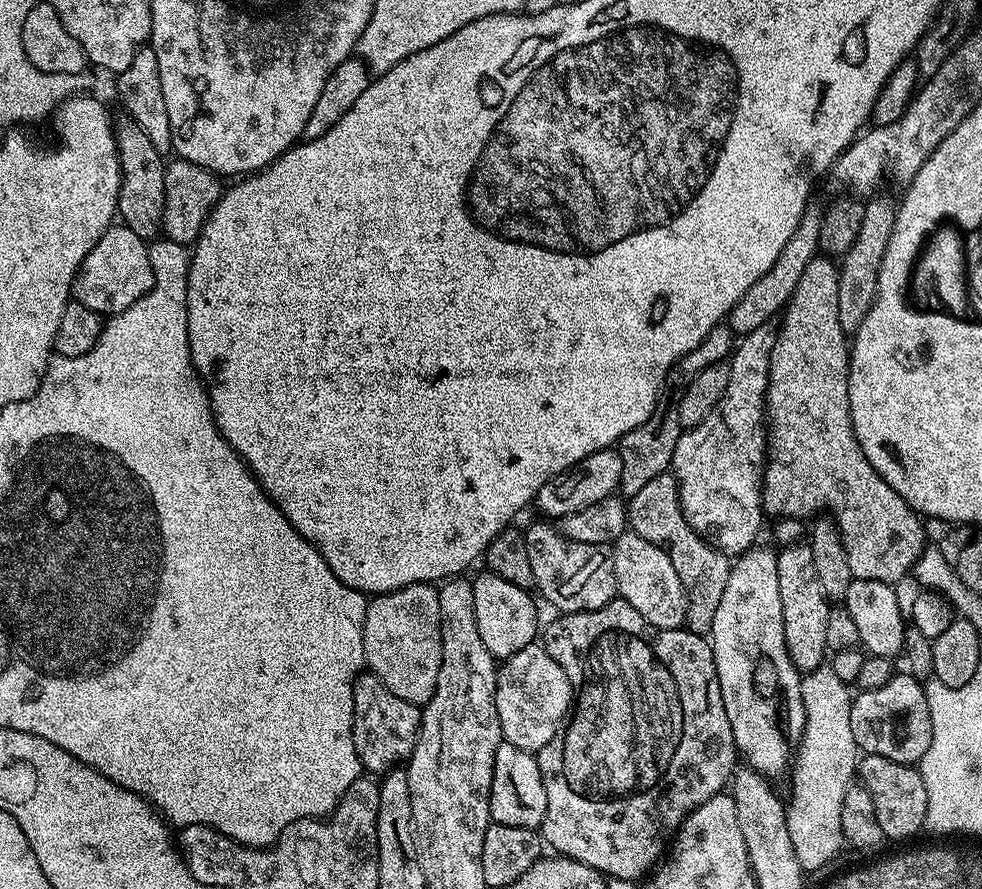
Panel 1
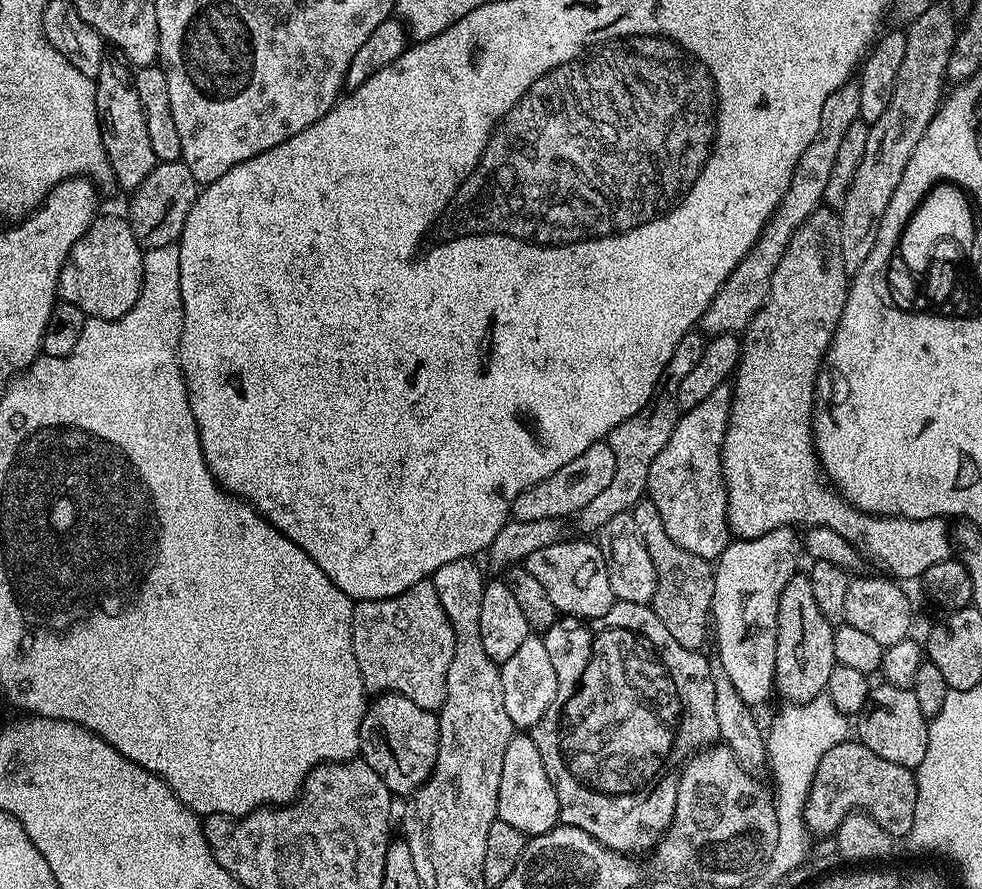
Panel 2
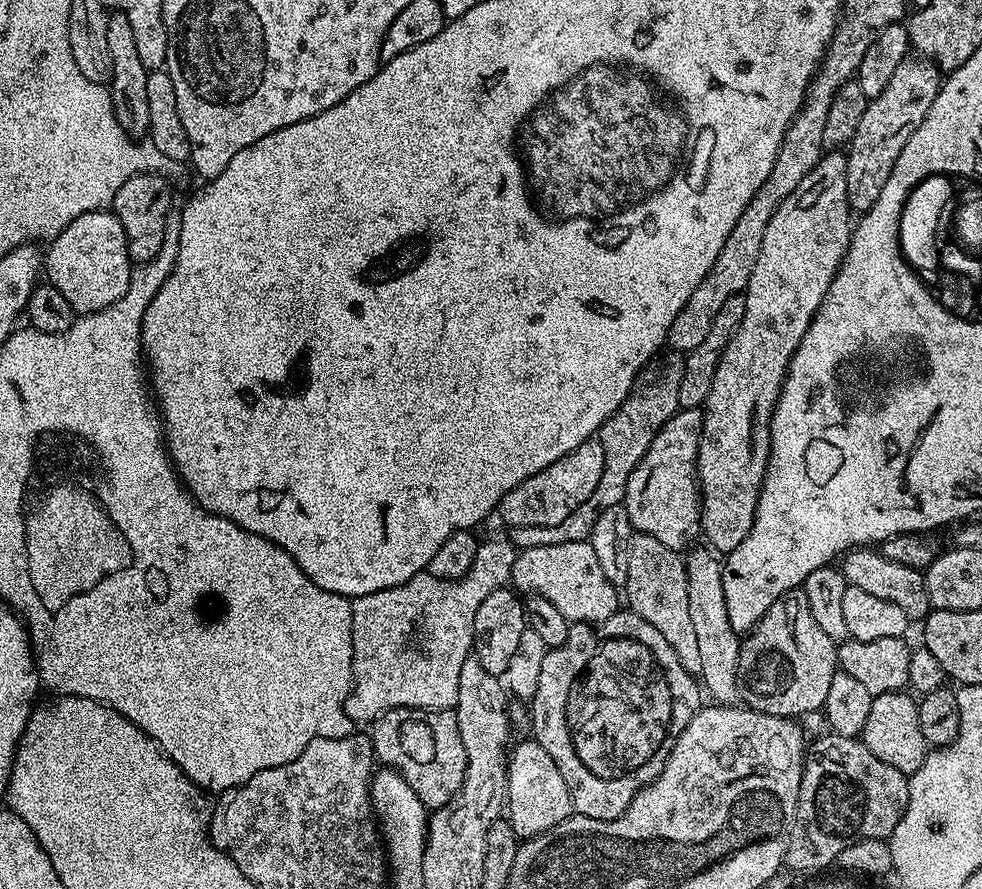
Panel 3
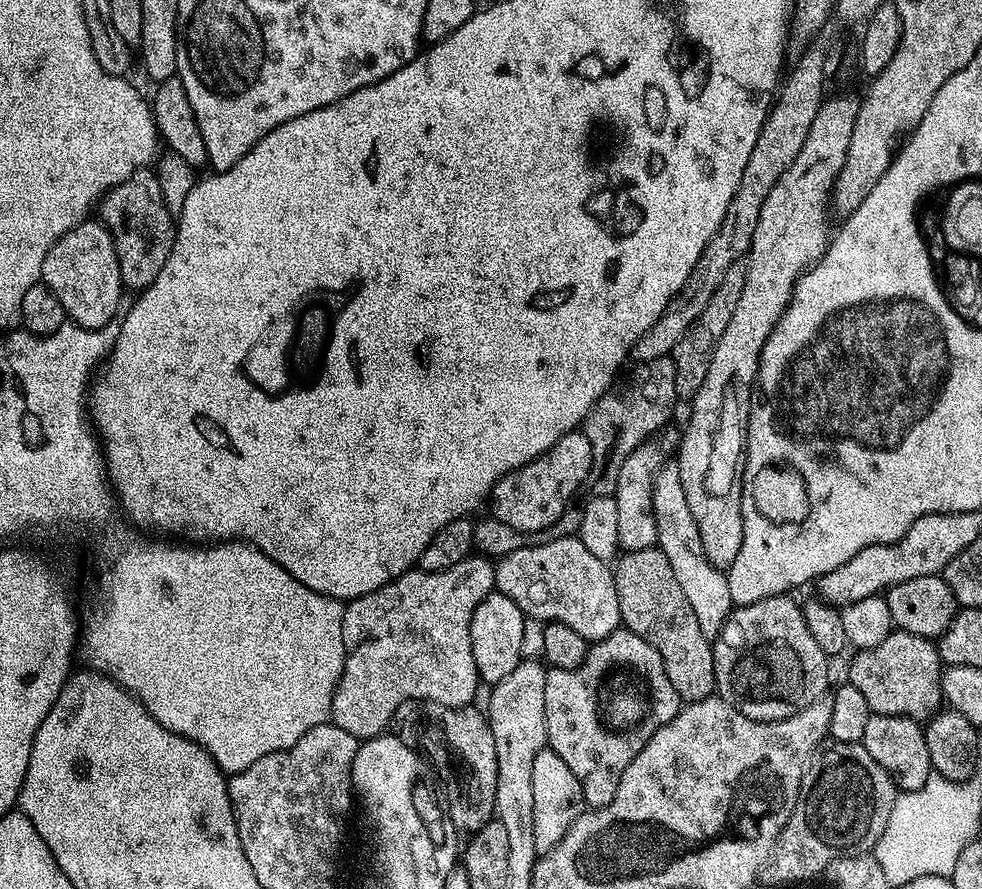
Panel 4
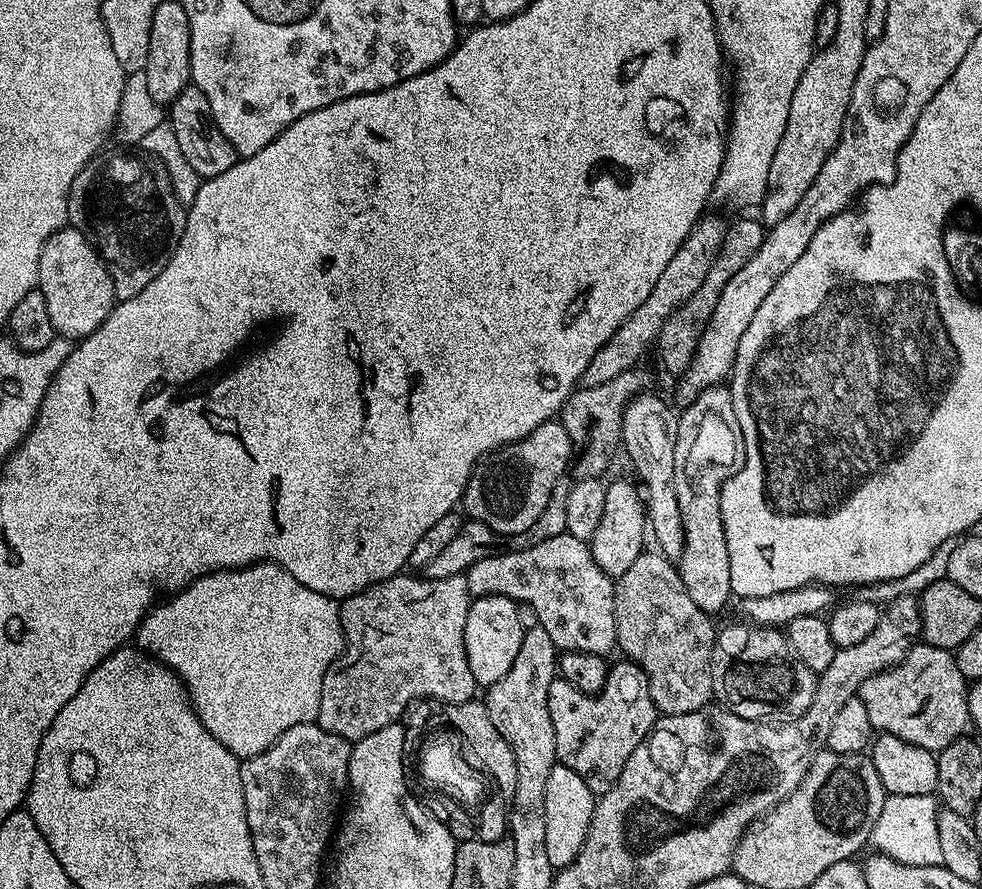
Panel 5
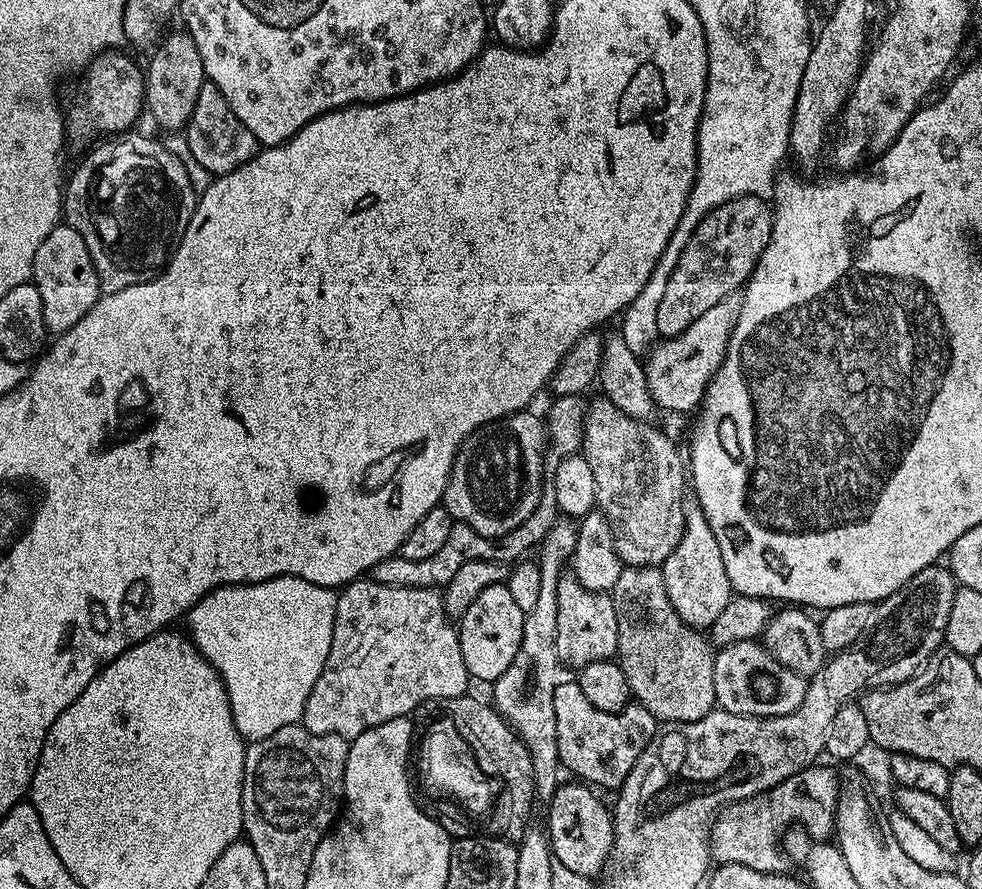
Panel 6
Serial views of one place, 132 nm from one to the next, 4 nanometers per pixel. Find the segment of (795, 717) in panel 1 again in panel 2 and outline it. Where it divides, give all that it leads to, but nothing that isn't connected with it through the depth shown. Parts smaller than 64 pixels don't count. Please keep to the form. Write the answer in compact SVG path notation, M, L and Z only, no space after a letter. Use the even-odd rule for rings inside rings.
M791 527L775 528L770 534L762 534L753 540L733 539L727 546L719 560L715 561L714 594L710 620L714 625L714 644L720 655L722 674L730 682L734 682L734 690L749 706L764 704L774 696L776 687L776 625L778 602L786 582L797 575L796 559L802 556L802 540L795 536Z

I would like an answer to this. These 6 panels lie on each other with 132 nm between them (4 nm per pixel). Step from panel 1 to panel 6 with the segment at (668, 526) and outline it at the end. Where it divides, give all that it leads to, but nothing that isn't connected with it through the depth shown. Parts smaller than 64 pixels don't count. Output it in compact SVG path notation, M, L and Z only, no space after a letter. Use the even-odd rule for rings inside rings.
M625 567L621 571L618 582L614 582L612 587L610 607L613 616L616 617L614 648L618 653L618 663L626 674L629 693L635 699L636 696L640 699L637 700L639 707L647 710L651 716L655 716L657 721L667 722L672 726L700 720L707 712L717 707L712 665L714 648L703 631L684 624L682 618L678 618L674 606L670 606L670 598L666 594L664 585L664 574L659 567Z

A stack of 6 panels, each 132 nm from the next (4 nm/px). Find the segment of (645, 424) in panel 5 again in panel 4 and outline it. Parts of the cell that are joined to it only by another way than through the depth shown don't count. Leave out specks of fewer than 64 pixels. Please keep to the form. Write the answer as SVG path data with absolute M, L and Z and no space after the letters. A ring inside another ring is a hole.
M665 462L656 471L652 483L652 513L656 527L655 547L666 554L666 562L670 562L674 579L678 581L682 594L686 594L686 602L690 602L690 607L694 609L702 634L706 634L711 642L722 630L724 620L731 614L734 605L727 575L712 565L702 550L702 534L698 534L698 522L694 522L694 514L690 514L690 506L686 502L686 490L682 490L679 463Z

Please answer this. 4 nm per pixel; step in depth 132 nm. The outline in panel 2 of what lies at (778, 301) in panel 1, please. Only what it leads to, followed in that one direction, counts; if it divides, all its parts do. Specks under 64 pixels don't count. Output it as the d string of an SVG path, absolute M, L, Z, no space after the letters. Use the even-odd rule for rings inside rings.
M846 83L837 92L830 94L830 98L826 98L826 106L822 106L822 118L820 119L818 134L814 138L814 142L810 142L810 146L806 146L806 154L802 154L802 158L798 160L798 166L794 170L794 178L790 178L790 186L786 190L782 202L774 210L774 214L769 218L768 224L762 230L760 237L756 239L756 245L749 250L746 258L742 258L742 262L738 262L738 266L732 271L730 278L726 278L726 282L720 287L718 294L712 299L710 306L706 306L706 310L702 314L699 327L709 337L743 333L750 321L758 314L760 307L768 301L770 278L774 274L774 270L778 266L790 238L794 238L794 234L803 226L806 218L810 218L810 214L814 214L816 209L824 204L826 182L830 178L830 169L834 166L834 158L838 156L838 146L842 142L846 130L850 130L850 126L858 119L860 119L859 83Z

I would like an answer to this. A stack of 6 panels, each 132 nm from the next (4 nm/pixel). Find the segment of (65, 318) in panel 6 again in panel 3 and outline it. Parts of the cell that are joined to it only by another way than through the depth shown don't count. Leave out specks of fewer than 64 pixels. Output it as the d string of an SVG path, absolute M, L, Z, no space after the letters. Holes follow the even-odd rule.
M87 212L82 218L74 218L47 248L42 260L47 283L56 287L76 313L106 310L106 306L126 294L134 265L128 257L126 230L122 230L122 222L118 222L115 212Z

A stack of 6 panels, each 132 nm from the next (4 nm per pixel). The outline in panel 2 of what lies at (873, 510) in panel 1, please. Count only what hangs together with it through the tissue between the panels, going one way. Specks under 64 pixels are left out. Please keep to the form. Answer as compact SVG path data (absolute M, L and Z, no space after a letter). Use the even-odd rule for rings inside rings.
M821 206L816 209L810 218L790 238L774 274L770 278L770 290L768 291L768 301L758 310L758 314L750 321L746 331L742 336L740 345L740 363L736 365L734 373L734 383L732 384L732 409L728 419L728 429L722 442L722 474L724 484L728 487L728 527L733 537L741 540L753 540L762 534L770 534L770 530L775 528L787 528L789 525L804 524L808 528L829 528L834 530L850 542L860 551L861 557L865 561L873 560L877 564L877 569L883 570L889 577L897 581L912 580L923 577L930 566L938 562L949 559L954 552L954 540L950 535L950 524L947 519L926 518L925 520L903 520L901 516L874 516L871 512L864 512L856 508L848 500L845 500L835 488L832 487L829 479L824 474L820 466L820 458L816 455L816 443L812 441L812 409L816 406L816 375L819 374L822 365L825 363L828 347L832 345L832 339L836 333L836 328L840 325L842 310L846 306L846 298L850 287L850 274L844 268L842 262L842 234L840 233L840 218L833 209Z

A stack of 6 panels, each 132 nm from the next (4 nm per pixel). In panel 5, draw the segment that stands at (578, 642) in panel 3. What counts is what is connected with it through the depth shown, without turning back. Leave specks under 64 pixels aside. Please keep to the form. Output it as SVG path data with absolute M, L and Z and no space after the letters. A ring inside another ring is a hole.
M627 658L621 661L621 664L613 663L609 667L606 686L595 696L588 696L562 678L553 680L548 691L556 759L574 770L574 774L578 774L578 778L590 786L593 794L609 792L614 782L618 782L618 774L622 774L622 766L626 766L630 754L638 750L638 746L647 740L648 733L658 723L656 703L648 689L644 672ZM574 696L576 714L568 706L570 698Z

